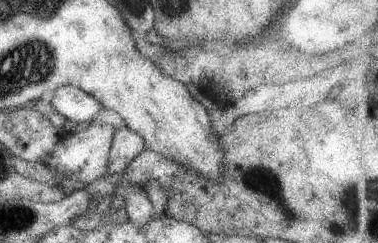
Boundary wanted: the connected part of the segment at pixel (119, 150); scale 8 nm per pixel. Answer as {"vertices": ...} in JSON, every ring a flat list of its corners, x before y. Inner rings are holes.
{"vertices":[[116,127,109,148,107,172,104,175,120,174,128,163,145,148,142,137,126,127]]}

